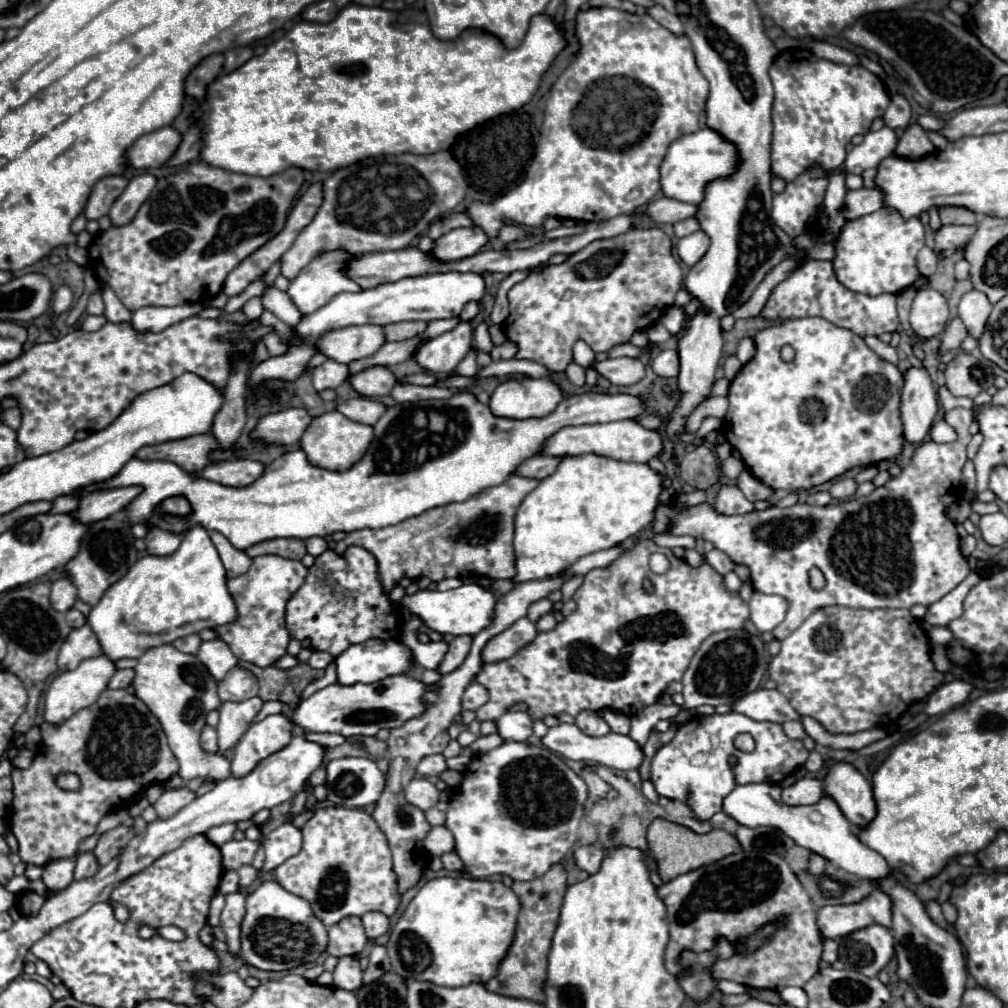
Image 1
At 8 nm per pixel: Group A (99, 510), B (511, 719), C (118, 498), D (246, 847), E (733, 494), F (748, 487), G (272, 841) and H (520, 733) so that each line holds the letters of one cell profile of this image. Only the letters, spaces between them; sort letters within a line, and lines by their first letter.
A C
B H
D
E
F
G

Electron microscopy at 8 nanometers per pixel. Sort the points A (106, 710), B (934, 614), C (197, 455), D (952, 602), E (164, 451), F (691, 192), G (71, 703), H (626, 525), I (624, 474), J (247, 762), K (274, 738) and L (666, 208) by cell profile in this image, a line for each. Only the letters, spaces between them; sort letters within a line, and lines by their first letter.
A
B D
C E
F
G
H I
J K
L

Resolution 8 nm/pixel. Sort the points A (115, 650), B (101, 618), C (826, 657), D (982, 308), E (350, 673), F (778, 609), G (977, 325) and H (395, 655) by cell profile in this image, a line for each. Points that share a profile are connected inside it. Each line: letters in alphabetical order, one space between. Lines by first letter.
A B
C
D G
E H
F

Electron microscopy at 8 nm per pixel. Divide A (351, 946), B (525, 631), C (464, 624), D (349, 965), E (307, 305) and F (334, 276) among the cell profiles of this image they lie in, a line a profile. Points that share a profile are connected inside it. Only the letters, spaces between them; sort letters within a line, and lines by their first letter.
A
B
C
D
E F

